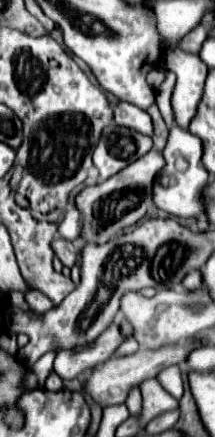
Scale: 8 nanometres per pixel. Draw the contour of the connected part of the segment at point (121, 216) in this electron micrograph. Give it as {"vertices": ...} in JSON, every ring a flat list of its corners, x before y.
{"vertices":[[150,151,140,161,134,161,128,165,128,169,122,169,116,173,116,177,110,177,104,183,98,183,94,187,86,187,78,197,76,197,76,207,82,213,82,241,92,243,92,241,108,241,112,239,120,229,134,225,140,221,148,207,152,205,152,189,156,183,158,173,164,169,164,155,162,151]]}

